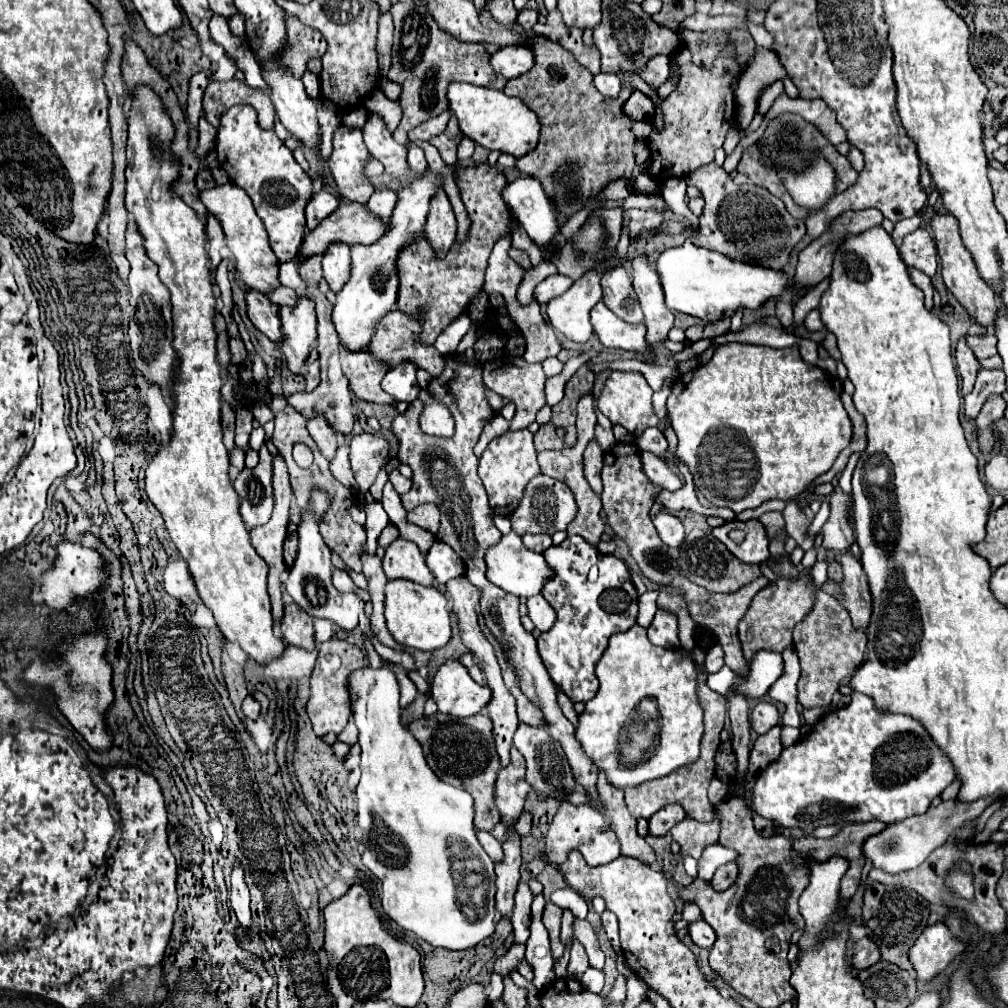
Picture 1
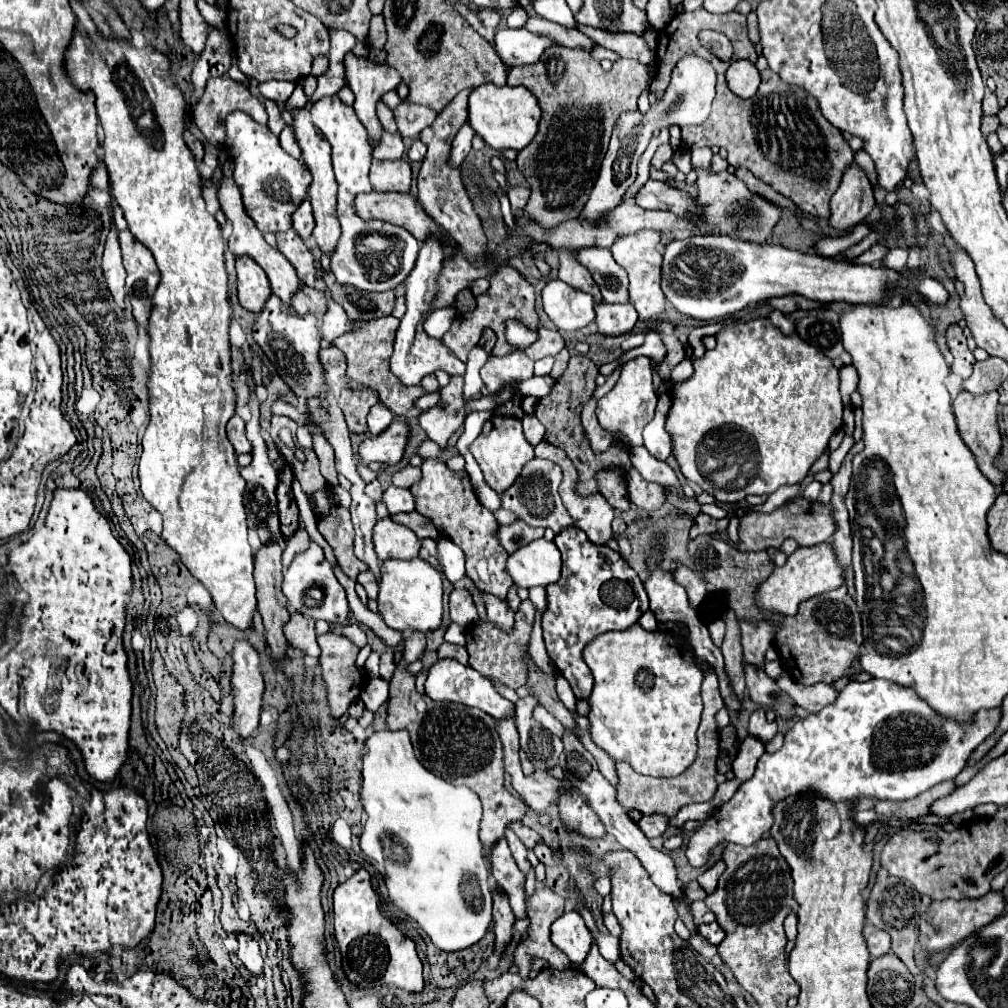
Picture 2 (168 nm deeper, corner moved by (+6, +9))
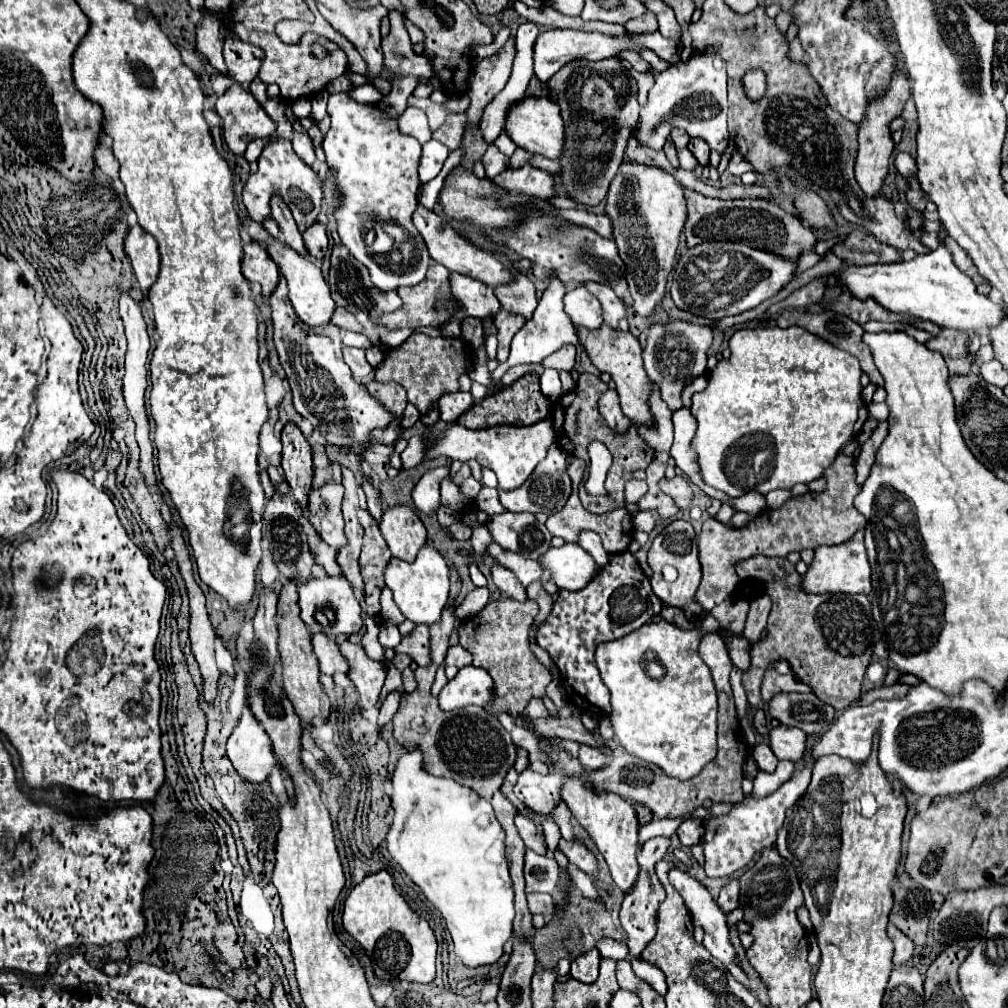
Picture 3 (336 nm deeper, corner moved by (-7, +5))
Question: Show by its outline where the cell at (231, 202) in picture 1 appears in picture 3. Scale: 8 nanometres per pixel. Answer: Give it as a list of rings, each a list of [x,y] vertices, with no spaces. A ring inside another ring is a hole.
[[[247,217],[247,219],[243,221],[243,227],[245,227],[245,231],[251,235],[251,239],[253,239],[255,243],[259,243],[259,245],[263,245],[263,247],[267,249],[267,253],[271,255],[271,259],[277,263],[281,275],[287,279],[289,293],[291,293],[289,299],[291,299],[293,309],[295,309],[295,313],[299,315],[299,319],[301,319],[303,323],[307,323],[307,325],[313,325],[313,327],[329,323],[329,317],[331,317],[331,313],[333,313],[333,309],[335,309],[335,303],[333,303],[333,299],[331,299],[331,295],[329,295],[327,283],[323,281],[321,269],[317,269],[307,257],[301,257],[297,251],[293,251],[291,247],[287,247],[287,245],[281,243],[279,239],[273,239],[273,237],[265,231],[265,227],[263,227],[261,223],[255,223],[251,217]]]

